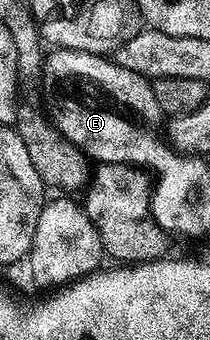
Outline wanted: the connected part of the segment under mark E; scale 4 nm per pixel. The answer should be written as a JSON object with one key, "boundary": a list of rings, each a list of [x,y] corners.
{"boundary":[[[56,48],[45,57],[39,82],[52,125],[93,163],[117,162],[152,171],[162,169],[174,158],[161,134],[162,111],[152,91],[152,82],[138,72],[122,68],[103,54]]]}

